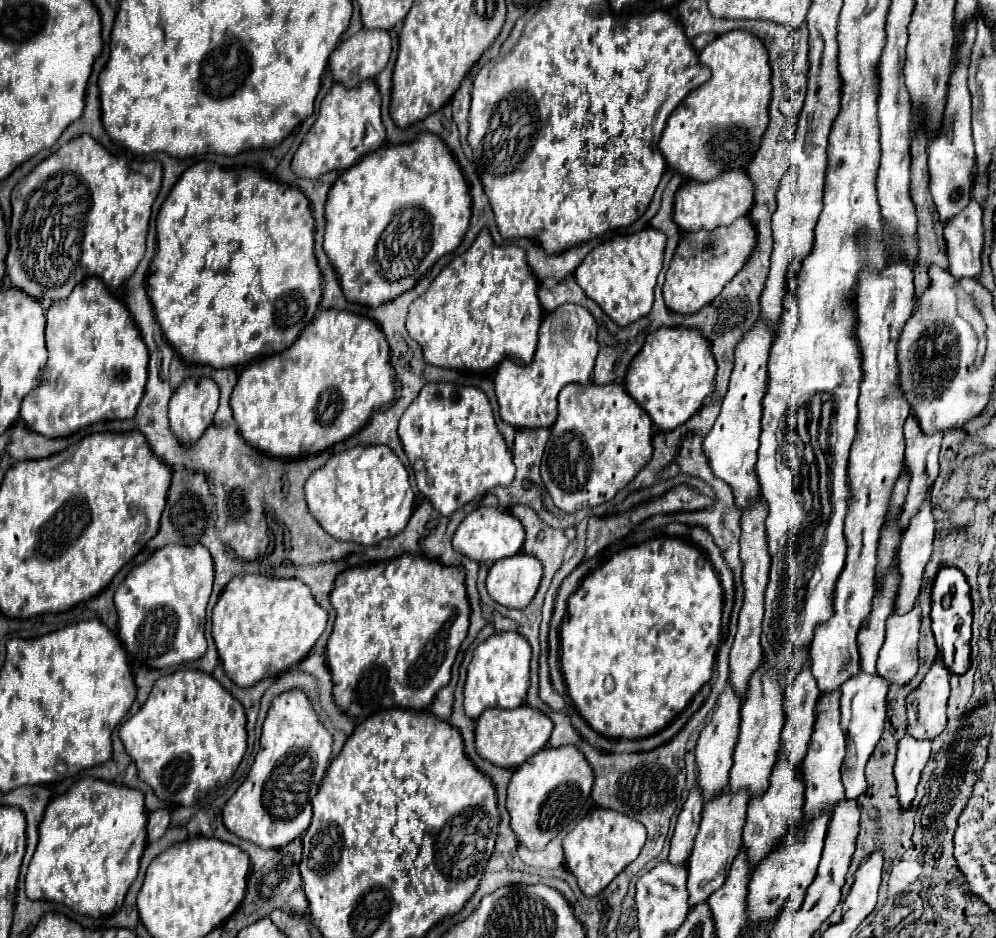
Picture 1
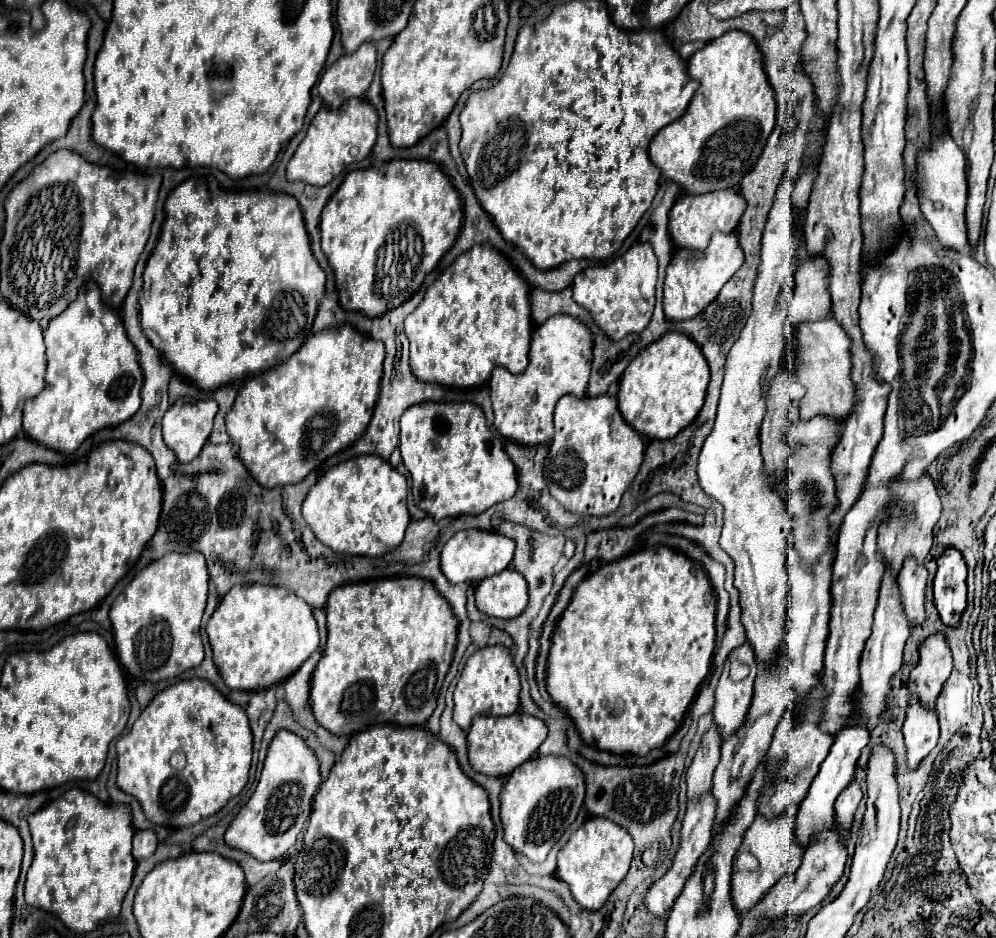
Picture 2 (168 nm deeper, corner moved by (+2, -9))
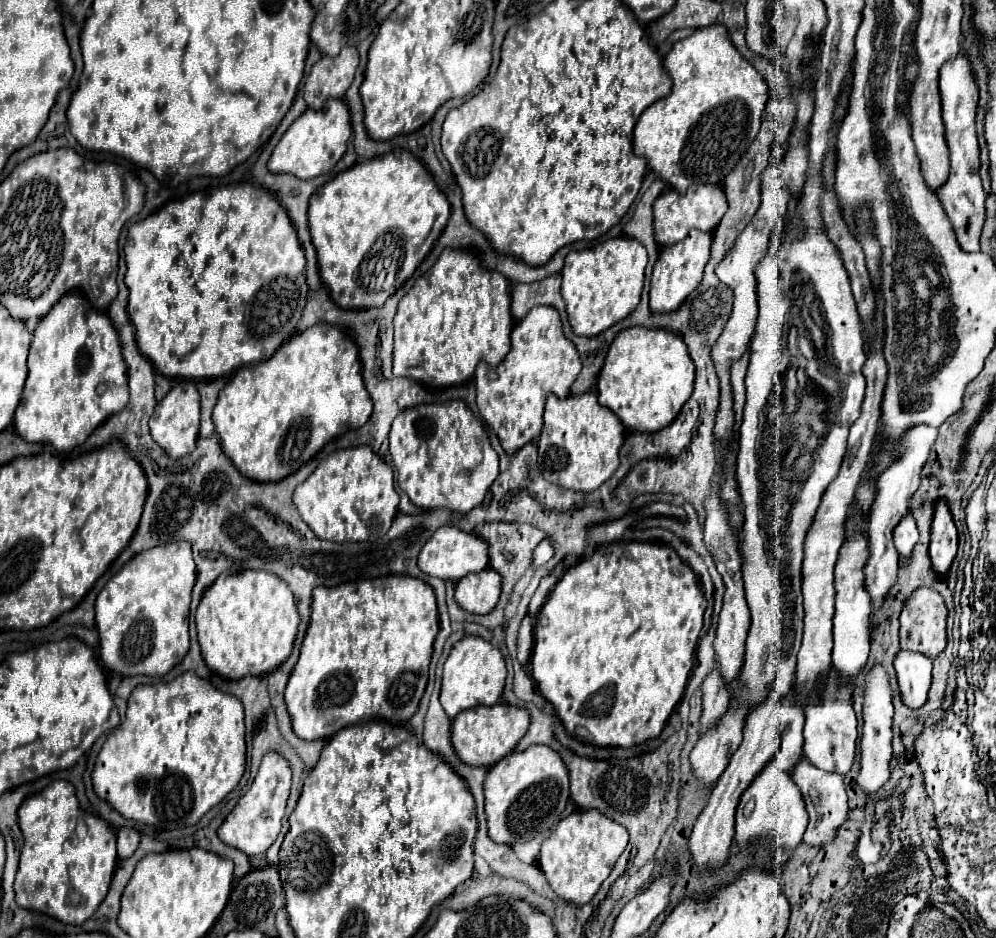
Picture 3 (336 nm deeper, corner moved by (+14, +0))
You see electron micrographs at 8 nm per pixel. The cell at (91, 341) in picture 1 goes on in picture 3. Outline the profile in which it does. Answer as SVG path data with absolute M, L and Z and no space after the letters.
M82 291L66 293L34 329L28 379L14 413L14 429L26 443L50 443L58 451L82 445L110 415L128 405L126 363L116 327L106 313L90 309Z

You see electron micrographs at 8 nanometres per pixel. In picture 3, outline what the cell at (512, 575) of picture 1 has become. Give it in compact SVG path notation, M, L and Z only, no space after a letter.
M492 567L480 573L470 573L456 583L456 601L470 613L490 613L502 591L502 575Z

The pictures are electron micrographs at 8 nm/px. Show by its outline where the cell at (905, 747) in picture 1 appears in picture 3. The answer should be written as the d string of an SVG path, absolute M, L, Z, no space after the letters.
M900 651L894 661L894 669L902 703L914 711L924 707L932 681L932 661L918 653Z

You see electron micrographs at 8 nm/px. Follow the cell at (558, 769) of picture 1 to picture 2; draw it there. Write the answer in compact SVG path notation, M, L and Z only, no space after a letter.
M536 756L520 764L506 780L500 796L504 840L532 862L544 862L584 802L584 776L564 756Z

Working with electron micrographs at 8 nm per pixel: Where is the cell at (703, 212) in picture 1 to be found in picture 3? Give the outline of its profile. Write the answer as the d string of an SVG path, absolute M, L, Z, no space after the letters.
M694 185L688 187L688 191L682 195L674 189L664 191L656 201L654 201L654 235L660 245L672 245L678 243L686 237L688 229L698 229L698 231L714 231L726 213L726 195L718 185Z

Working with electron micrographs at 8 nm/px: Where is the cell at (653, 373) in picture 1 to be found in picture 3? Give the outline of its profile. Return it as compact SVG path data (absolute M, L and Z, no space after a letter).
M630 327L620 331L610 345L610 351L598 377L598 395L600 395L598 399L604 407L610 407L610 411L614 411L618 419L622 419L626 429L640 433L656 433L676 419L682 405L692 395L692 387L694 387L694 363L686 351L686 343L682 343L682 337L678 333L666 329Z

